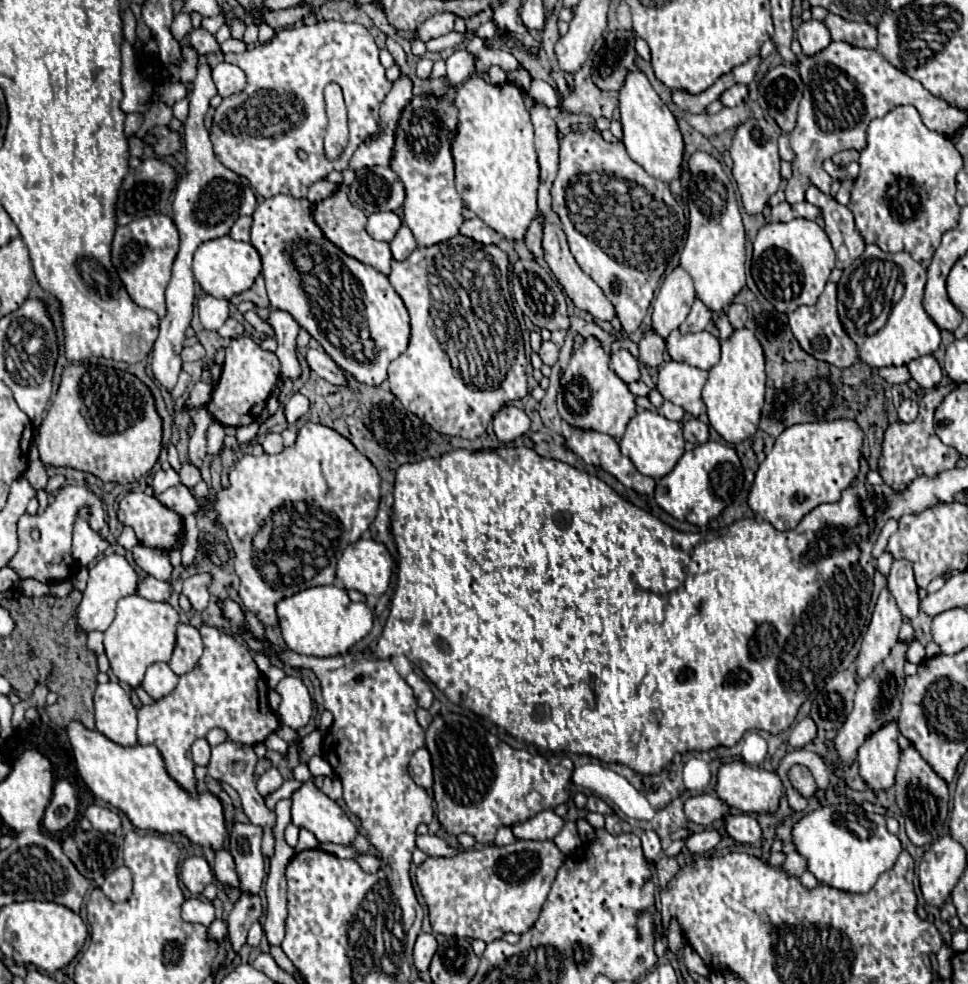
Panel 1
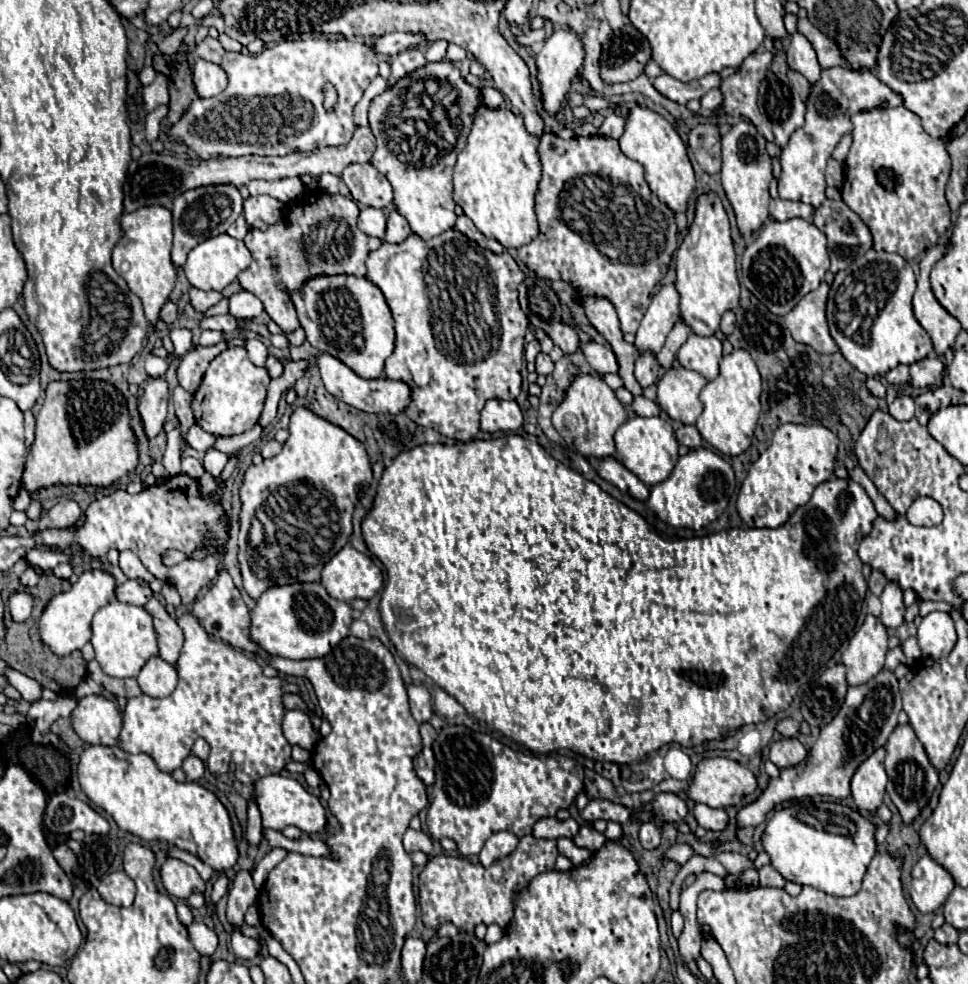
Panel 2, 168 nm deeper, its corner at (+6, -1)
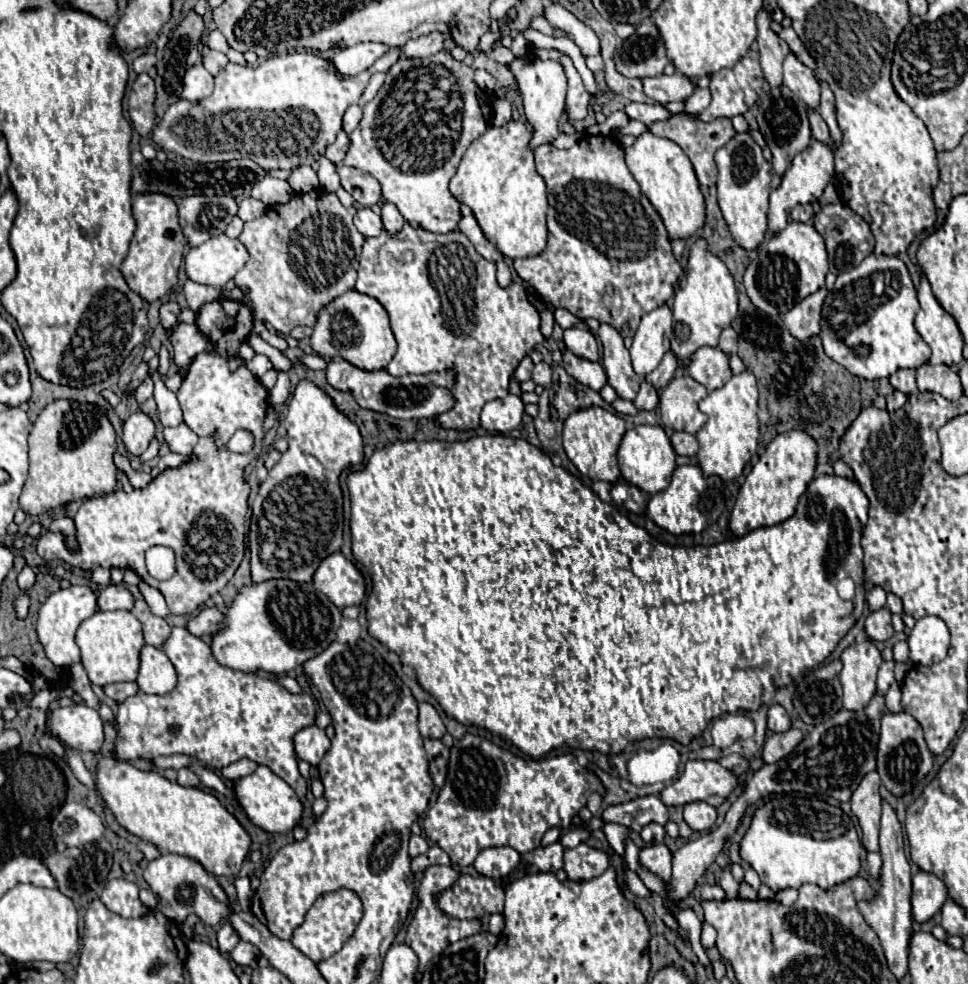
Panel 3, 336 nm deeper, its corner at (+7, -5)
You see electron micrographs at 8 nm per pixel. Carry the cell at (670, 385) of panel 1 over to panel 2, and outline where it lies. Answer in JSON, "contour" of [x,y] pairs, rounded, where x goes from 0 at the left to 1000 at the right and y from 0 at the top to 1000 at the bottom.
{"contour":[[[705,371],[692,373],[680,387],[680,412],[696,426],[709,432],[717,432],[725,420],[725,410],[721,405],[723,395],[731,387]]]}

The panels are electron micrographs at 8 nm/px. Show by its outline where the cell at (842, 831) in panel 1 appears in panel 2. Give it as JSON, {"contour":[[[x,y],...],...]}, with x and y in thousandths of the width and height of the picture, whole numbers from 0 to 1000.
{"contour":[[[835,814],[835,816],[810,820],[798,828],[798,832],[791,838],[791,847],[789,847],[789,863],[795,869],[798,879],[814,895],[841,901],[841,903],[862,910],[862,912],[878,912],[888,905],[897,877],[907,867],[903,845],[905,845],[903,836],[884,822],[878,822],[878,820],[874,820],[870,816],[862,816],[862,814],[843,814],[843,816]]]}

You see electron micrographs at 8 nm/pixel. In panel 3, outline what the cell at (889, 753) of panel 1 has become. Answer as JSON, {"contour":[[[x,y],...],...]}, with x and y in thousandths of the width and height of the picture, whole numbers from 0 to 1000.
{"contour":[[[906,784],[892,790],[887,800],[881,804],[879,822],[887,834],[892,847],[892,859],[896,865],[908,865],[908,832],[910,832],[910,792]]]}

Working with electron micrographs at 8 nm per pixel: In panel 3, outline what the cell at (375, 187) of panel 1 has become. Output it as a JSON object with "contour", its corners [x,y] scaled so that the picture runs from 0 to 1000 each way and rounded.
{"contour":[[[348,170],[350,174],[350,180],[352,180],[352,188],[358,196],[365,198],[365,202],[369,206],[373,206],[375,210],[385,210],[392,206],[394,202],[394,188],[392,184],[381,178],[381,176],[375,176],[367,170]]]}

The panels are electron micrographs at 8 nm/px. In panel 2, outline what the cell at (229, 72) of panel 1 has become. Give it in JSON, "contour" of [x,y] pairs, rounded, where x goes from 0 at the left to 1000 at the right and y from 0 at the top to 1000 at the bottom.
{"contour":[[[202,60],[200,64],[200,84],[205,99],[223,99],[236,86],[236,76],[223,64],[215,64],[211,60]]]}

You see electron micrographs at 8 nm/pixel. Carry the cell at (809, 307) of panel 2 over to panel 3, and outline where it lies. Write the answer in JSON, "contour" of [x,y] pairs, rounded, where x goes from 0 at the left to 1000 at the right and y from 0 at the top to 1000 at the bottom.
{"contour":[[[848,292],[846,296],[842,296],[840,300],[836,300],[834,304],[830,304],[827,308],[823,308],[817,316],[811,318],[811,332],[815,334],[815,338],[830,347],[836,345],[840,340],[846,340],[846,324],[848,324],[848,310],[850,304],[854,300],[854,294]]]}

